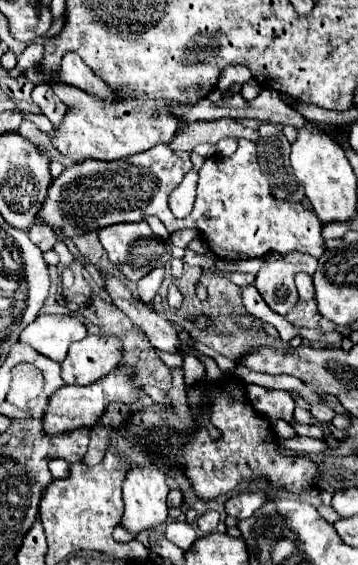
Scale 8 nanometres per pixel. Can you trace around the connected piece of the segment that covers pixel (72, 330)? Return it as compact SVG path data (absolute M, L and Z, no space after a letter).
M40 314L22 332L22 342L48 356L54 362L62 362L68 354L68 346L86 338L86 324L74 316Z

